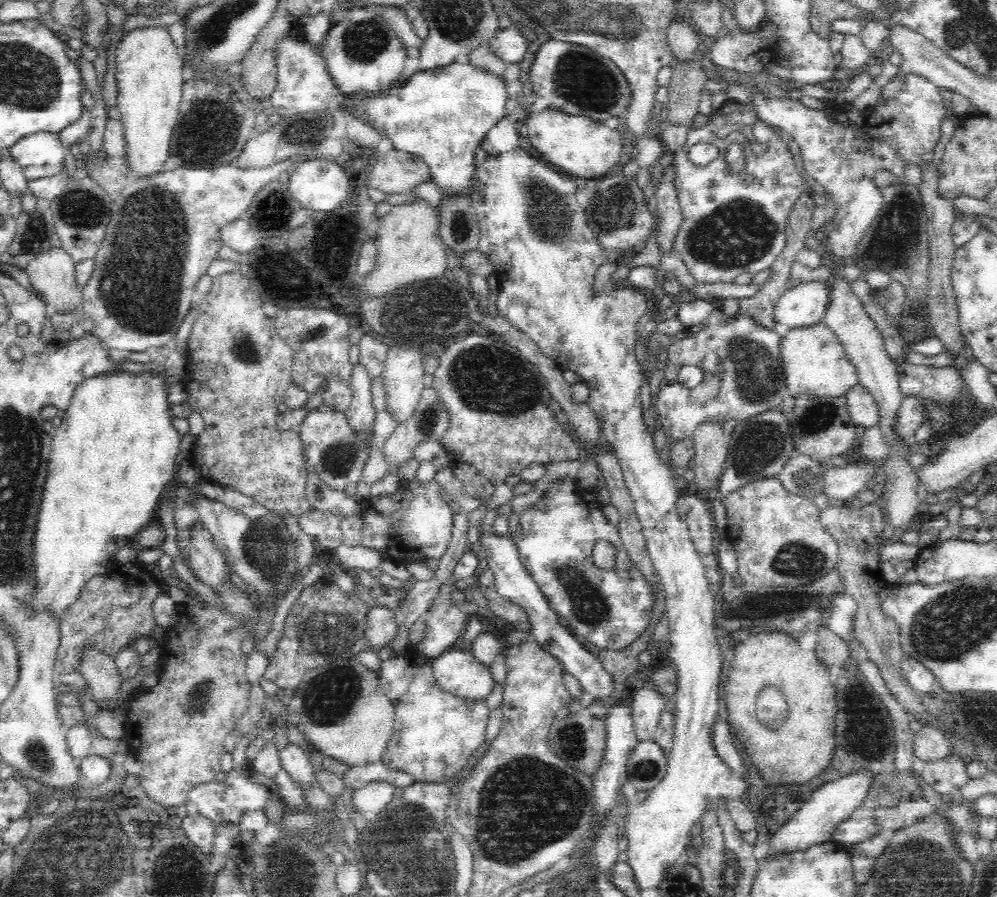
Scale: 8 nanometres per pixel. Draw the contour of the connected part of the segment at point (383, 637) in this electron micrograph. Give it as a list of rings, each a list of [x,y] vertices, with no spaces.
[[[380,606],[372,608],[365,623],[365,639],[371,650],[382,650],[396,638],[397,622],[390,609]]]

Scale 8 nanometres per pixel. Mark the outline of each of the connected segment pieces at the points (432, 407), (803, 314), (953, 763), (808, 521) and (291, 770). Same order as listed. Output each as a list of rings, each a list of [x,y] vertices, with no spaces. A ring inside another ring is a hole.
[[[433,385],[429,388],[422,388],[420,400],[416,402],[414,412],[412,412],[406,420],[402,420],[402,422],[398,423],[394,432],[385,440],[382,451],[384,459],[389,466],[388,470],[392,471],[396,464],[406,462],[406,460],[413,458],[412,450],[414,450],[414,446],[419,442],[436,440],[436,442],[440,442],[441,444],[441,440],[445,437],[449,426],[450,415],[448,409],[444,406],[438,391]]]
[[[820,282],[788,287],[774,307],[774,324],[795,328],[822,322],[829,305],[829,288]]]
[[[951,754],[936,762],[927,763],[919,772],[920,778],[938,794],[956,797],[972,779],[968,775],[968,759]]]
[[[777,478],[748,484],[746,488],[740,488],[740,491],[722,499],[721,503],[726,509],[727,530],[724,536],[736,555],[736,572],[743,580],[743,587],[735,588],[731,579],[723,575],[717,593],[718,601],[734,604],[736,600],[744,599],[750,594],[759,594],[774,587],[790,587],[798,590],[800,587],[812,584],[836,566],[838,545],[819,521],[821,510],[814,504],[813,499],[787,492]]]
[[[288,742],[282,750],[278,750],[278,758],[281,768],[288,772],[290,778],[299,783],[302,790],[307,789],[315,773],[302,748]]]

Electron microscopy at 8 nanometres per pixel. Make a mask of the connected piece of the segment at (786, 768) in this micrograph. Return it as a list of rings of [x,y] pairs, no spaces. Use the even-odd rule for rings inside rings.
[[[820,626],[817,631],[817,645],[814,653],[809,651],[803,651],[800,649],[798,645],[797,638],[795,635],[785,634],[784,632],[774,632],[774,633],[760,633],[753,634],[748,640],[745,642],[740,642],[738,646],[735,648],[735,655],[728,660],[729,665],[729,674],[727,675],[727,680],[725,681],[724,688],[726,689],[726,714],[723,717],[727,720],[728,725],[734,728],[734,732],[736,732],[736,740],[740,740],[742,742],[742,746],[744,746],[744,752],[746,752],[746,756],[748,756],[748,760],[750,760],[750,764],[758,770],[758,774],[760,774],[760,778],[768,784],[768,786],[790,786],[790,784],[806,784],[806,782],[810,782],[810,780],[814,780],[814,778],[818,778],[820,774],[824,774],[826,772],[826,768],[830,766],[830,762],[832,762],[832,758],[834,758],[834,748],[836,748],[836,744],[834,744],[834,728],[835,728],[835,720],[836,720],[836,712],[837,710],[837,701],[836,701],[836,692],[834,687],[832,686],[831,681],[829,680],[829,668],[830,666],[840,666],[843,668],[843,664],[848,660],[849,656],[849,647],[845,641],[838,638],[836,634],[834,634],[829,628]],[[766,688],[776,688],[776,690],[780,690],[780,692],[776,692],[776,690],[770,690],[768,694],[760,694],[762,690],[766,690]],[[758,694],[760,694],[760,700],[758,700]],[[756,700],[758,700],[758,714],[760,714],[760,718],[762,720],[770,720],[770,722],[774,722],[774,724],[780,724],[782,722],[782,716],[784,716],[784,712],[782,710],[786,710],[786,704],[788,704],[788,718],[786,718],[786,722],[780,726],[780,730],[768,730],[768,728],[760,728],[760,720],[758,720],[758,716],[756,716],[756,712],[754,712],[754,706],[756,706]]]

